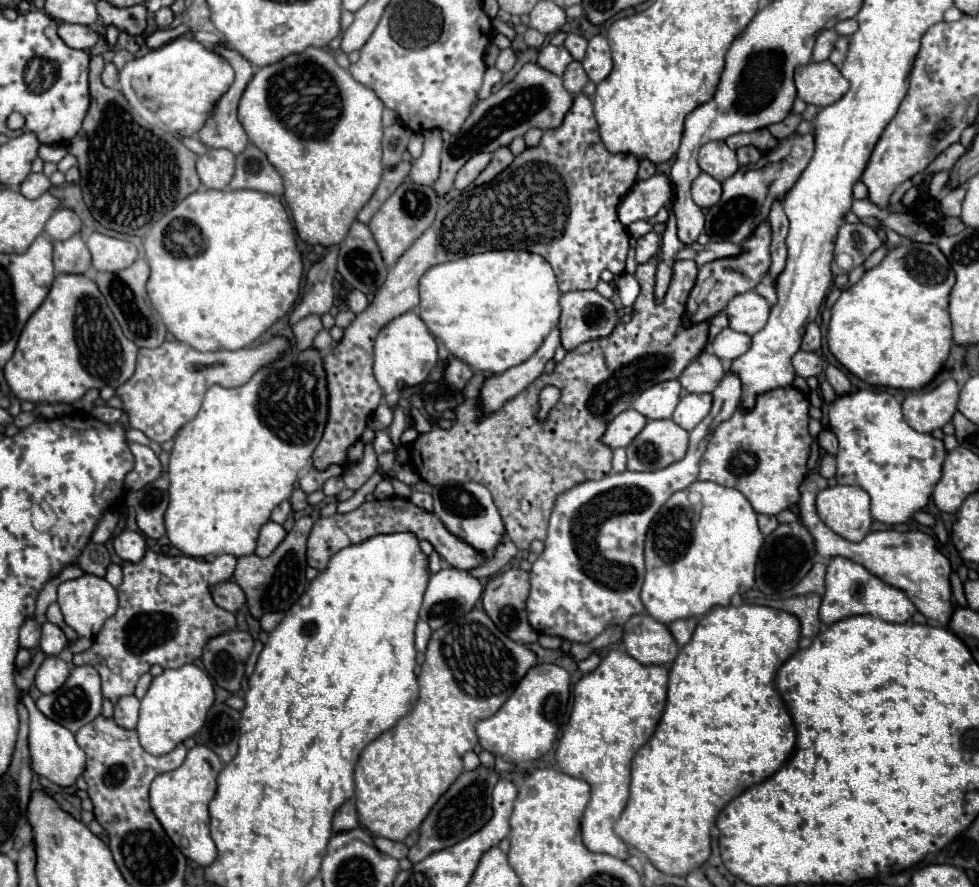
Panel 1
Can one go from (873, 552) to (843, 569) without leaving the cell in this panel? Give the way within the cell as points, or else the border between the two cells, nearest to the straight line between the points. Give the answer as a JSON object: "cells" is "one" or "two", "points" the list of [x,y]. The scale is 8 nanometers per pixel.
{"cells":"two","points":[[827,561],[835,556],[844,556],[857,564],[861,564],[870,573],[881,578],[883,582],[902,590],[917,607],[918,614]]}

